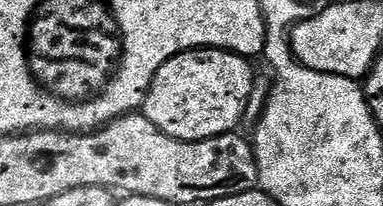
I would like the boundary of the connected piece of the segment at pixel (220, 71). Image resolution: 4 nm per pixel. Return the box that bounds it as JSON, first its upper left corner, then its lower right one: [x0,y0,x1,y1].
[141,49,255,141]

